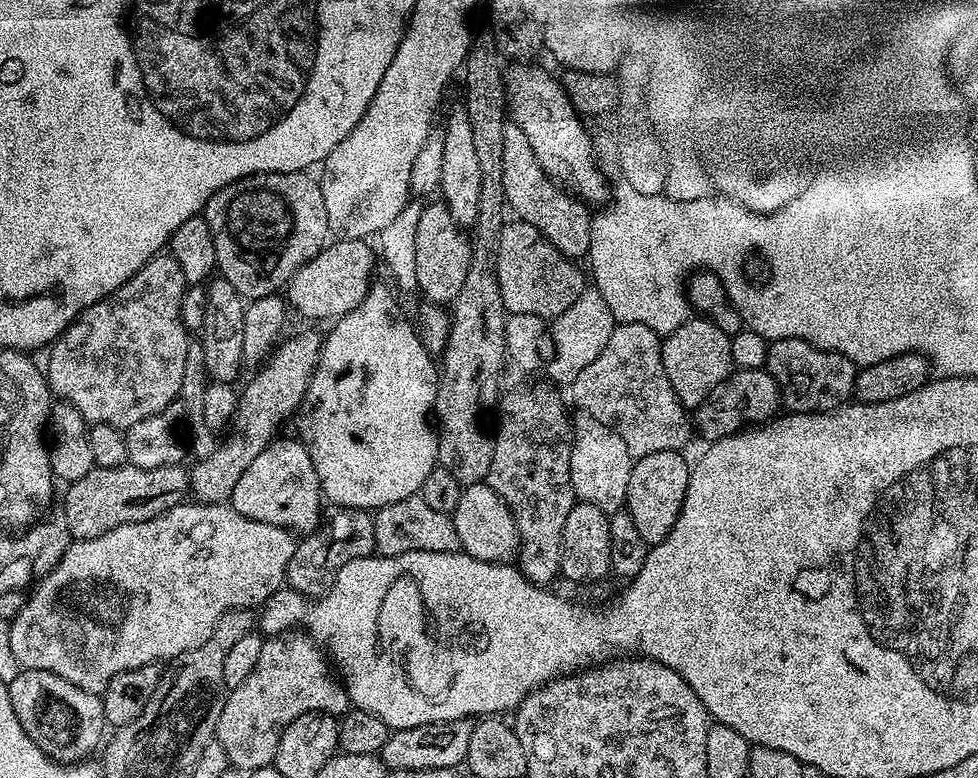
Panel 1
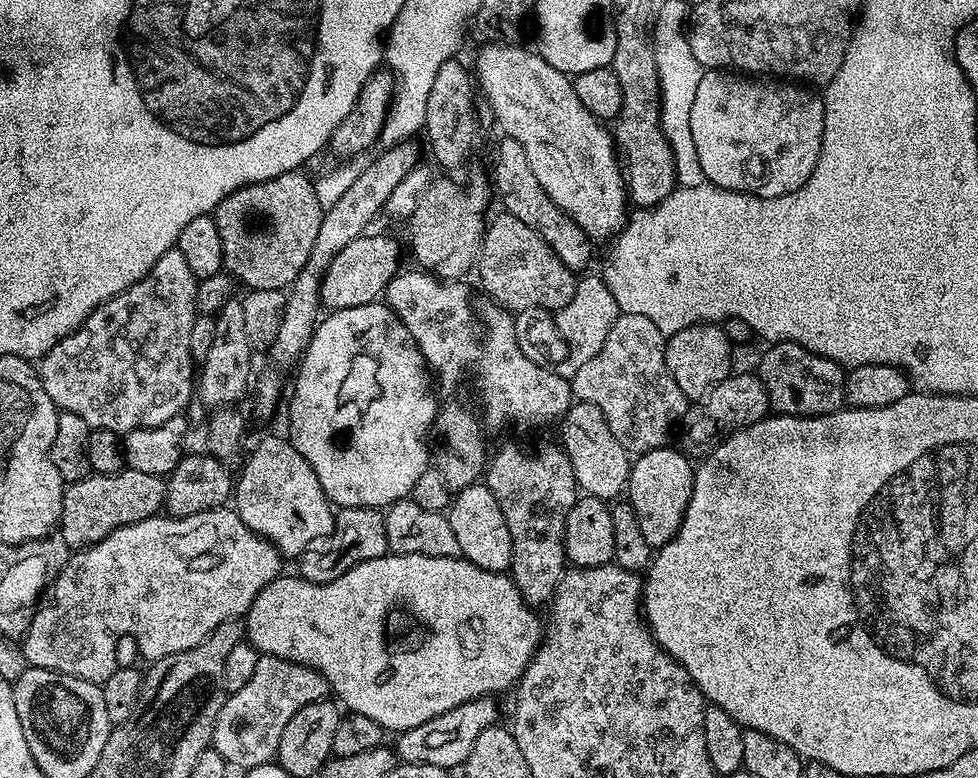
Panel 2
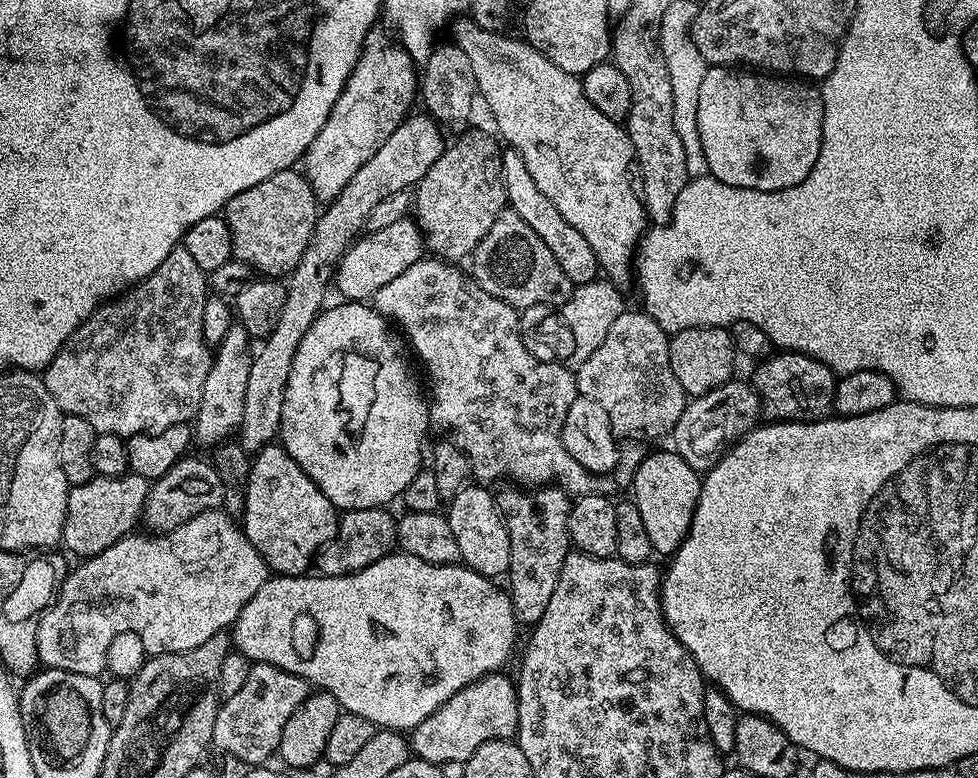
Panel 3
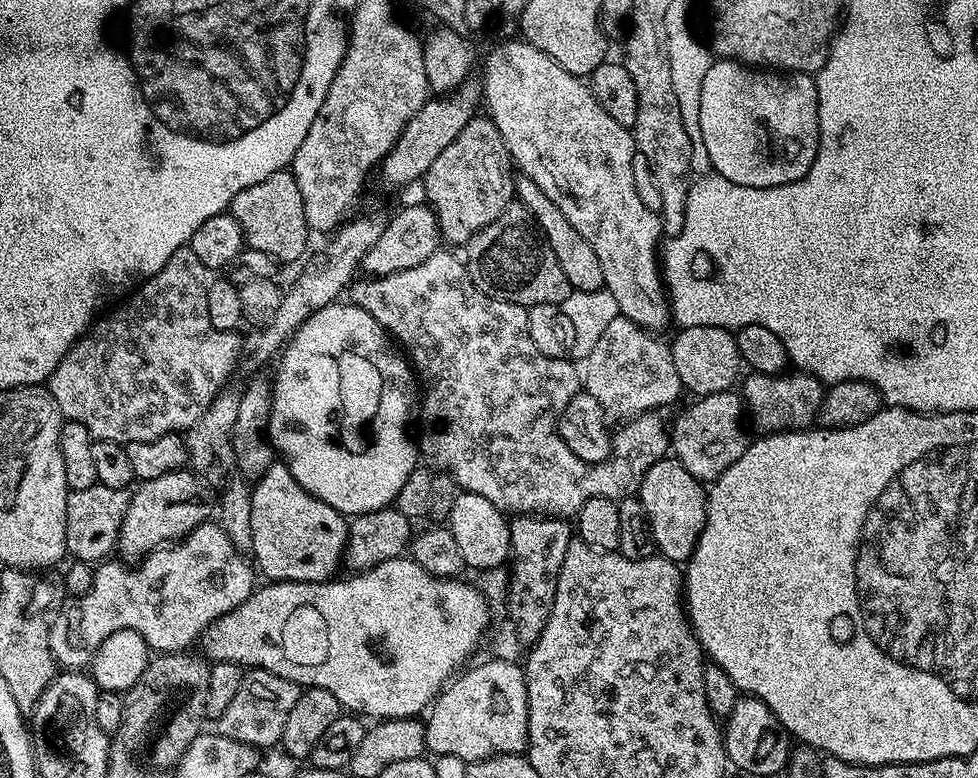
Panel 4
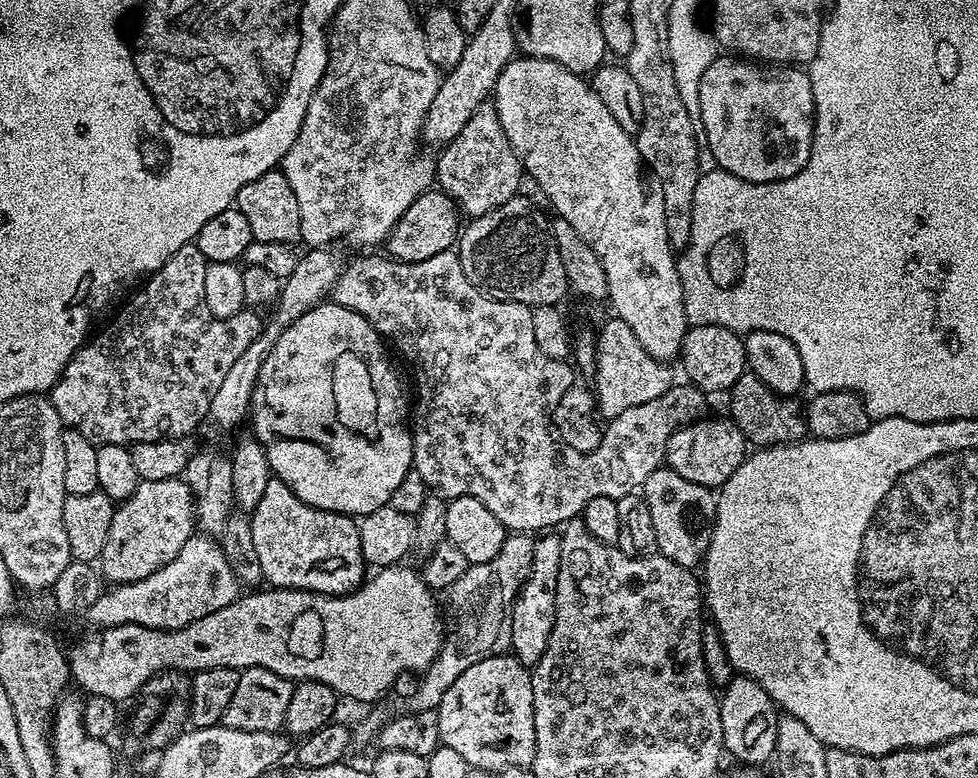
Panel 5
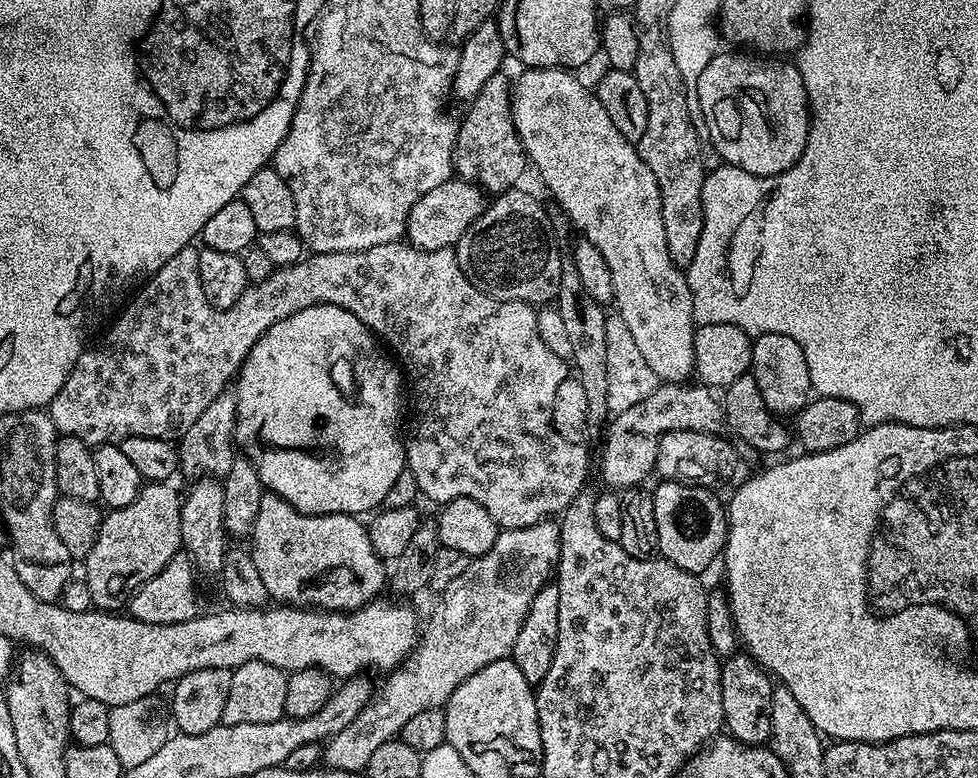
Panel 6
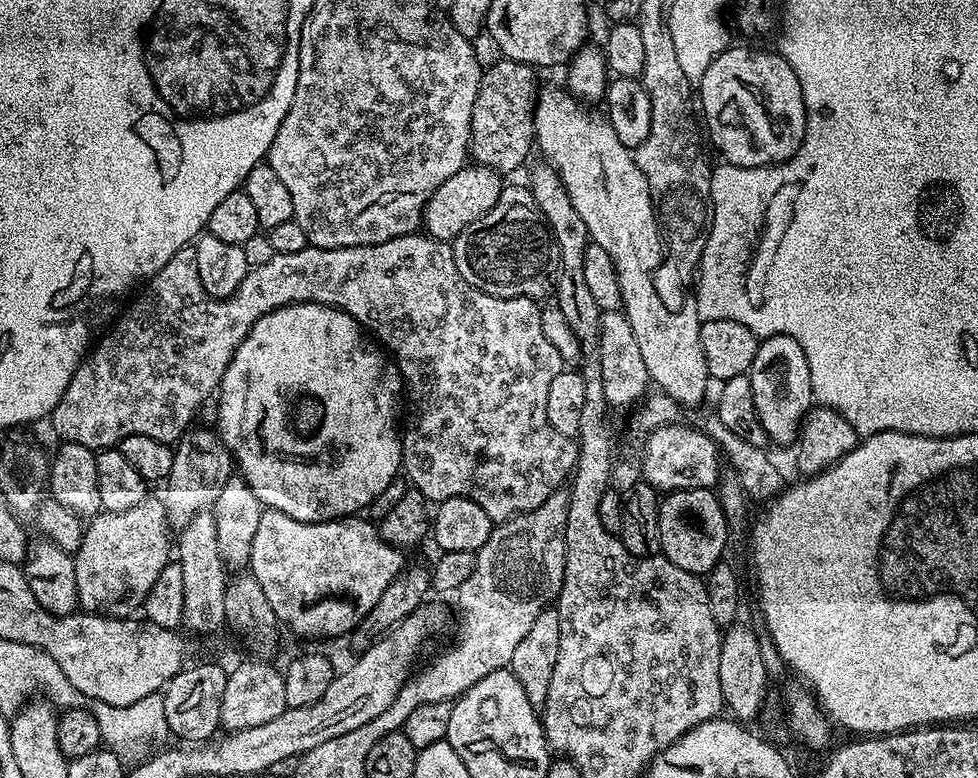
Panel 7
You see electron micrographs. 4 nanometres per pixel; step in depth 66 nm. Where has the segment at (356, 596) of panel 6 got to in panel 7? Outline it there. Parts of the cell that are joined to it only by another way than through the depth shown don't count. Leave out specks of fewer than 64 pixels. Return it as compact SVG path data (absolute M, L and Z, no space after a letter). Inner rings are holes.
M264 508L260 513L258 530L254 533L254 542L252 543L252 558L250 561L250 571L254 578L258 578L258 586L262 586L263 593L274 609L277 621L284 624L292 632L297 632L300 636L340 636L343 632L348 632L351 628L359 629L364 623L364 619L370 614L370 610L382 598L386 586L390 586L397 574L405 567L405 553L394 545L388 544L380 536L379 527L371 519L365 520L359 515L345 516L339 520L324 520L320 524L311 524L310 522L298 522L298 518L290 518L288 514L282 514L273 508Z

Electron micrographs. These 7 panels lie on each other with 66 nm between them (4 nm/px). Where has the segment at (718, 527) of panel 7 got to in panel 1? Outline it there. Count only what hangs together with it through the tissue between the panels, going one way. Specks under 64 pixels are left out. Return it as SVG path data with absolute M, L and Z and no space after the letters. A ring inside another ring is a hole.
M670 450L646 454L639 457L630 470L630 486L626 490L626 511L630 518L634 518L634 526L638 534L642 534L642 542L650 546L662 542L662 538L666 538L666 534L674 530L674 522L678 522L678 514L686 498L690 471L689 461L684 461L684 455L683 451Z

